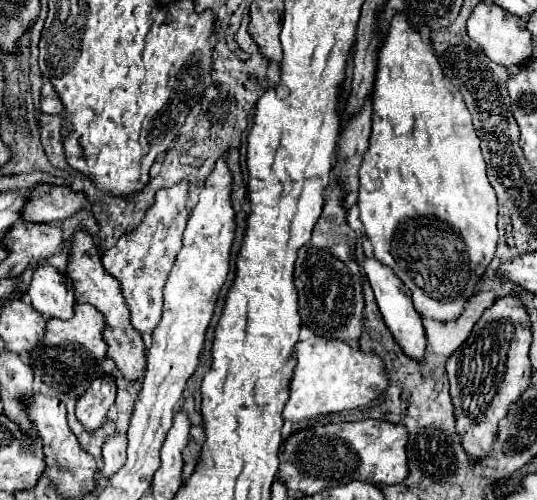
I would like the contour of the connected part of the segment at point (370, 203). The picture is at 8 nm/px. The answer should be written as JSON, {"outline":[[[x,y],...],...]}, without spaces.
{"outline":[[[395,16],[389,36],[379,50],[373,90],[373,132],[371,144],[363,156],[359,180],[357,204],[361,210],[361,222],[373,246],[373,256],[385,264],[381,266],[375,258],[365,258],[363,268],[367,280],[375,292],[377,306],[393,334],[393,340],[405,356],[423,364],[427,338],[421,318],[437,322],[457,320],[463,314],[465,304],[475,296],[475,286],[493,260],[497,246],[497,196],[487,180],[479,138],[463,98],[451,80],[443,76],[433,54],[433,46],[425,42],[419,32],[411,30],[403,16]]]}

